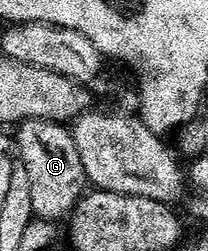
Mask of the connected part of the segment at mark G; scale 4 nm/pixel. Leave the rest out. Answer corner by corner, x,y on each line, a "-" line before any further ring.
25,120
16,130
18,158
29,175
35,217
53,222
71,215
77,202
85,195
88,183
78,146
74,145
71,129
49,120

